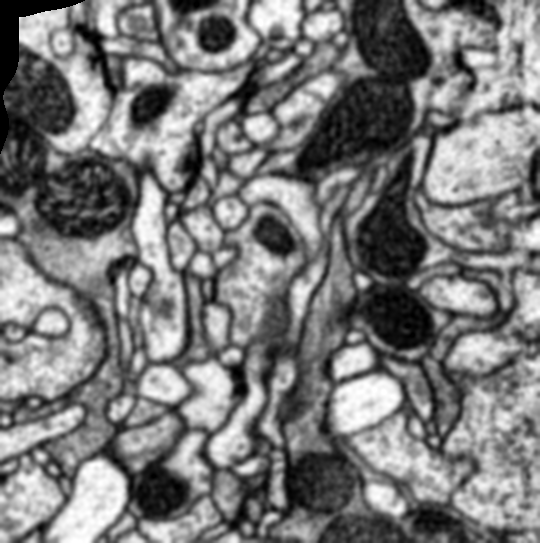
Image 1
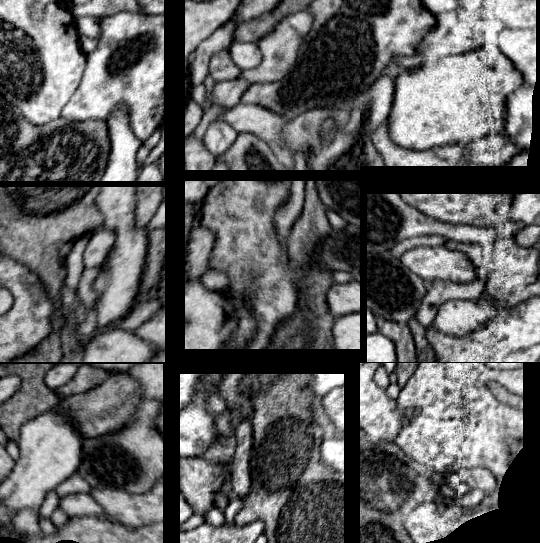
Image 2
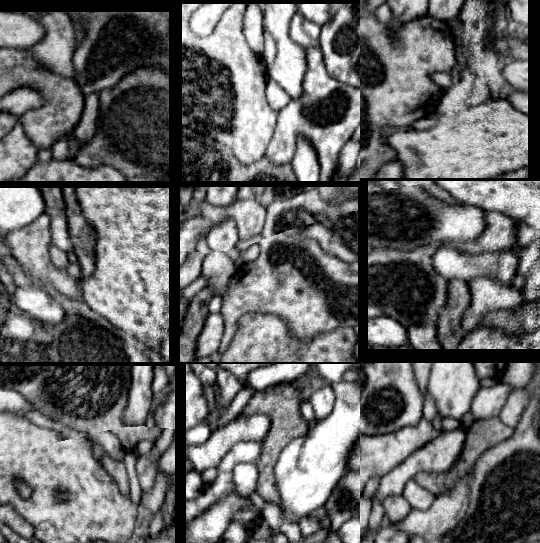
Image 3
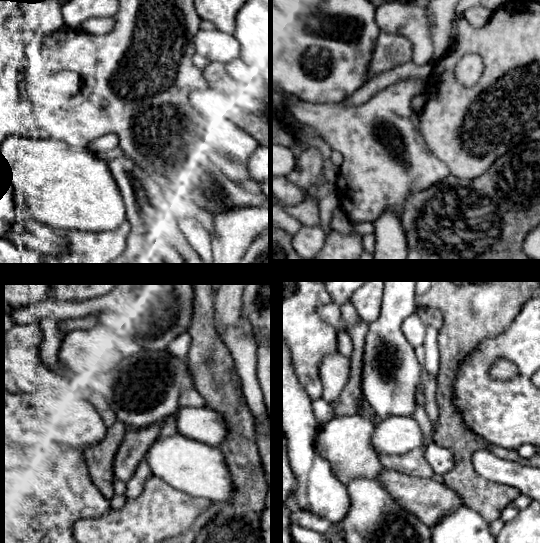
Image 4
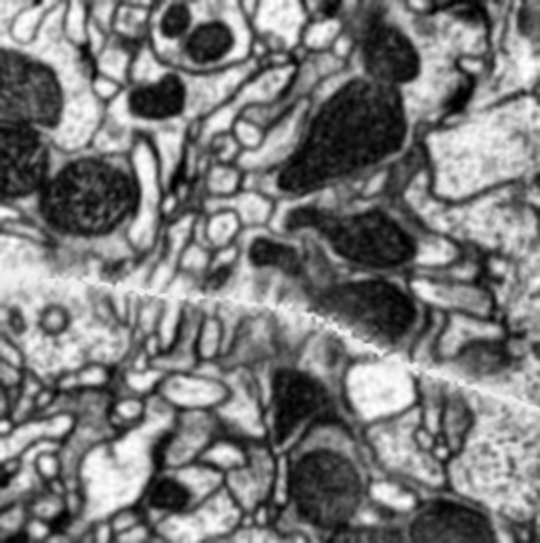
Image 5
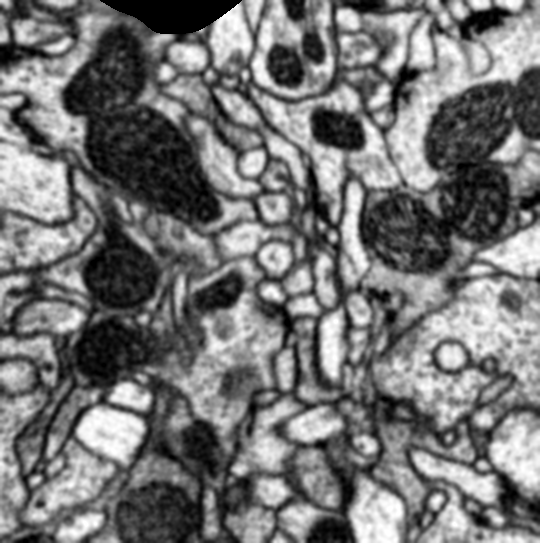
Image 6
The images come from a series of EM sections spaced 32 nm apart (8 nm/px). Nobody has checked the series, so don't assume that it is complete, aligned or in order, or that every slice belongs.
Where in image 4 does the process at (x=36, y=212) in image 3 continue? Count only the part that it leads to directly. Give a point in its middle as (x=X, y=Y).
(x=194, y=468)

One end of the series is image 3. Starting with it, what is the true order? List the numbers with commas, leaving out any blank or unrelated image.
3, 5, 6, 2, 1, 4

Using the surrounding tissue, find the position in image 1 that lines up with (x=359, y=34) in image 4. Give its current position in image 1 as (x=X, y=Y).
(x=172, y=5)

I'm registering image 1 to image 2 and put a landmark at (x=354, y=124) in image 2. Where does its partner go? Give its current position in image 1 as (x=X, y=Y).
(x=382, y=182)

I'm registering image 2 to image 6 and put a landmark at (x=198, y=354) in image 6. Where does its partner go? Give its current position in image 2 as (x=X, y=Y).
(x=281, y=236)

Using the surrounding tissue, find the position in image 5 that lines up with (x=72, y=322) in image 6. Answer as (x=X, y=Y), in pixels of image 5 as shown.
(x=429, y=296)

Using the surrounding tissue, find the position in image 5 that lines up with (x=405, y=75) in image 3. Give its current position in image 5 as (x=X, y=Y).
(x=436, y=65)

